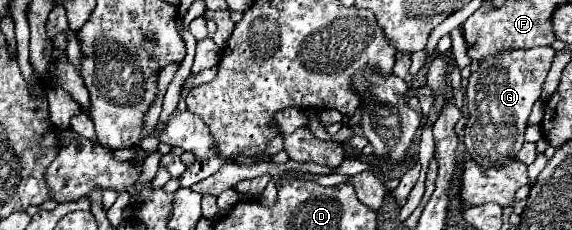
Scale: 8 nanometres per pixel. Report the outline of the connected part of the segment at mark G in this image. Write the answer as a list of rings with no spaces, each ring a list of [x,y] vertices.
[[[533,47],[533,49],[513,49],[513,51],[505,51],[497,57],[489,57],[485,59],[479,69],[475,73],[471,73],[469,77],[469,85],[465,89],[465,107],[469,113],[467,125],[465,125],[465,147],[467,153],[471,155],[471,159],[485,167],[503,167],[511,161],[511,155],[517,155],[519,149],[525,143],[525,127],[527,127],[527,119],[531,115],[531,107],[533,103],[541,97],[541,87],[543,81],[547,77],[547,71],[551,67],[551,61],[555,57],[553,47]]]

